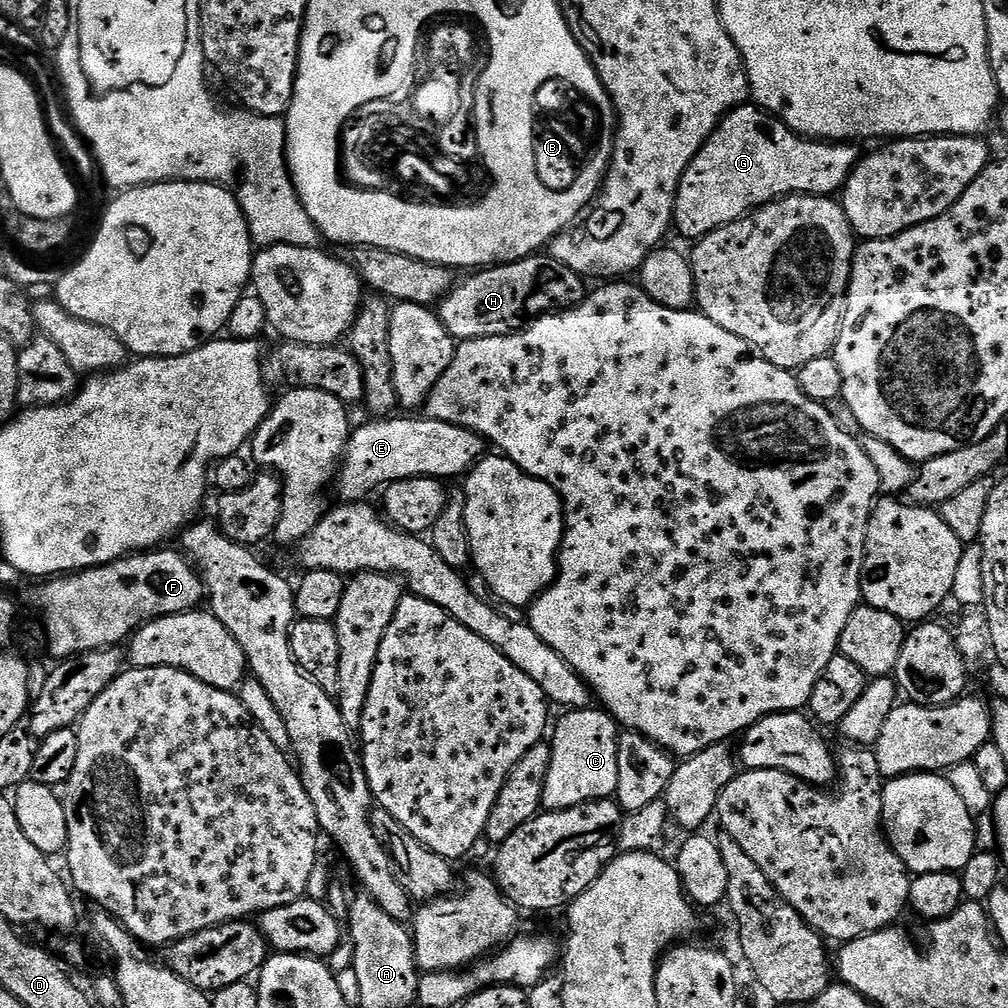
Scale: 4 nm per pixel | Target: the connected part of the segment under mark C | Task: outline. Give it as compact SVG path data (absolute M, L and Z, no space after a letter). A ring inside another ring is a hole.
M596 706L568 710L561 716L564 717L557 724L555 721L550 732L552 757L550 770L546 774L543 807L547 811L557 812L591 800L615 797L621 733L615 718L607 710Z

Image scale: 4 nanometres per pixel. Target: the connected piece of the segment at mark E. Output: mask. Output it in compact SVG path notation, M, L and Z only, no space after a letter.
M376 418L373 424L364 424L348 437L348 447L338 465L334 477L334 492L344 502L360 502L372 491L419 476L460 476L471 472L486 452L484 437L462 426L429 420L396 420L397 418Z

